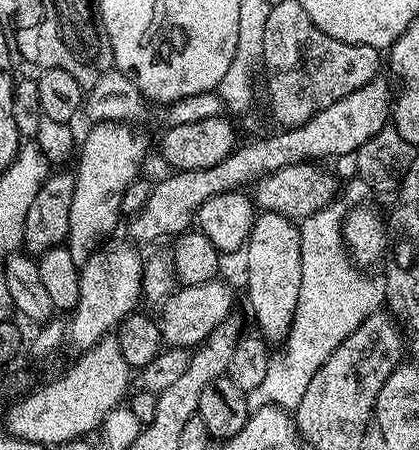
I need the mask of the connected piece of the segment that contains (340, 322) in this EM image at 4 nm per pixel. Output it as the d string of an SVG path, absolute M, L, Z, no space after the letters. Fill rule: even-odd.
M353 178L348 185L325 208L320 208L299 223L299 245L302 255L302 285L298 294L291 328L281 348L272 356L270 366L261 385L248 392L249 411L262 406L275 404L285 410L294 410L302 402L310 378L322 370L322 362L338 350L338 346L370 314L385 307L384 285L379 279L371 280L363 276L361 269L354 263L349 249L344 243L344 217L353 208L363 205L370 195L369 184Z

